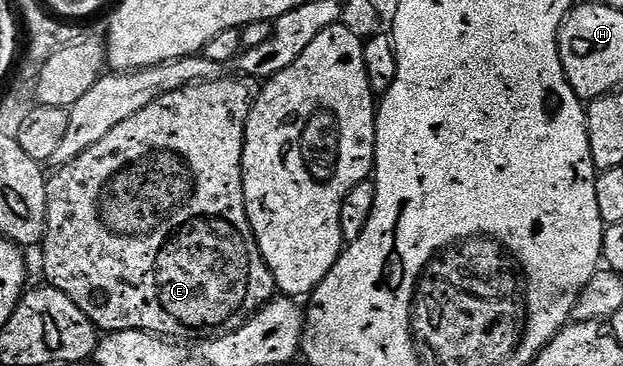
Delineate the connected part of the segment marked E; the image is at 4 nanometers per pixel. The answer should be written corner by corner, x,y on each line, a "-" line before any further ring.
222,75
216,81
198,81
154,99
150,107
142,107
142,111
138,111
138,115
130,115
130,119
122,119
122,123
98,139
94,147
82,151
78,159
59,166
55,170
56,174
47,178
48,210
42,242
44,277
48,280
45,282
51,288
62,291
66,299
74,299
78,311
82,311
82,315
86,315
86,319
90,319
97,330
104,333
146,331
160,337
179,339
184,343
212,341
216,337
238,331
238,327
245,325
258,310
277,296
274,275
262,259
244,206
244,132
256,101
258,81
254,77
235,76

